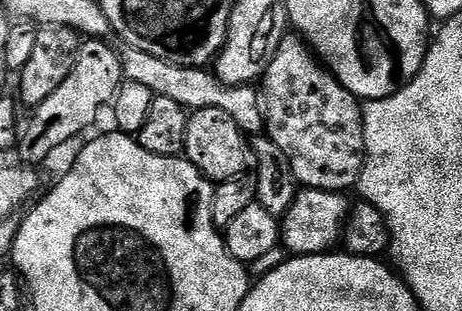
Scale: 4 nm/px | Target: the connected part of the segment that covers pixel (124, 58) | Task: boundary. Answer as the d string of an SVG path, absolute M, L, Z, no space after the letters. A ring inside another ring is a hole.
M125 45L120 50L121 72L124 80L140 83L147 87L154 97L175 99L186 111L215 107L227 111L231 119L247 135L257 135L265 128L265 115L260 92L253 85L224 86L208 68L192 69L179 67L175 63L167 63L167 59L155 59L155 55L147 55L147 51L139 51L135 47Z

